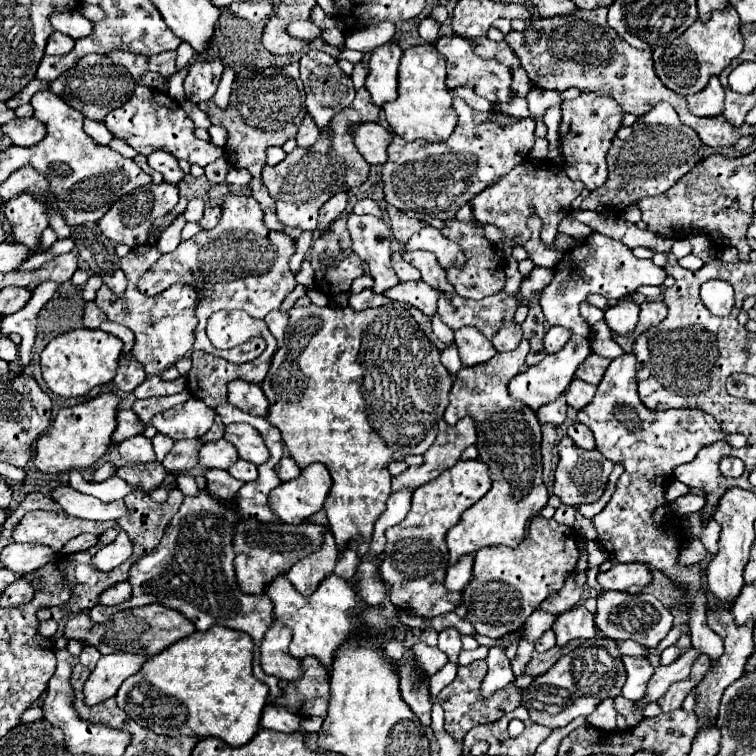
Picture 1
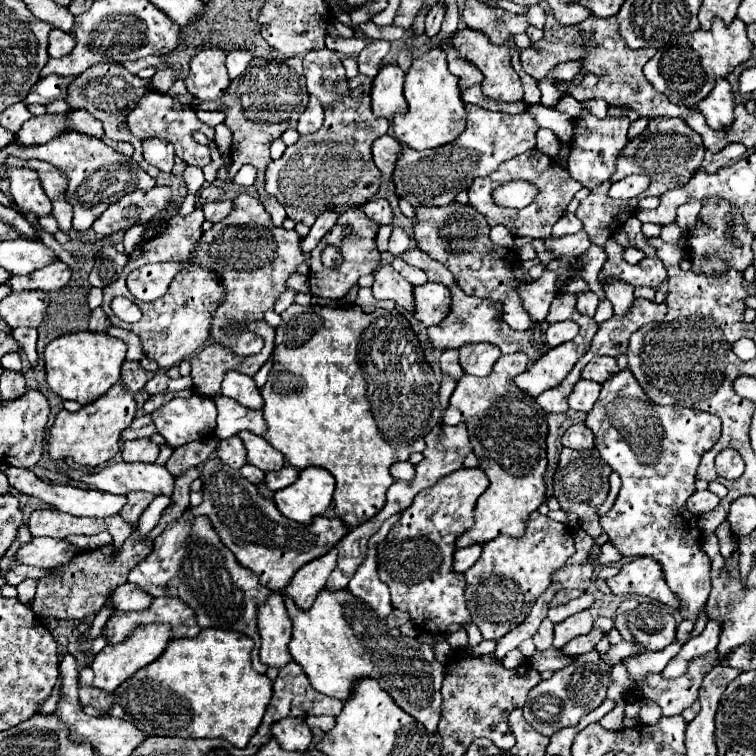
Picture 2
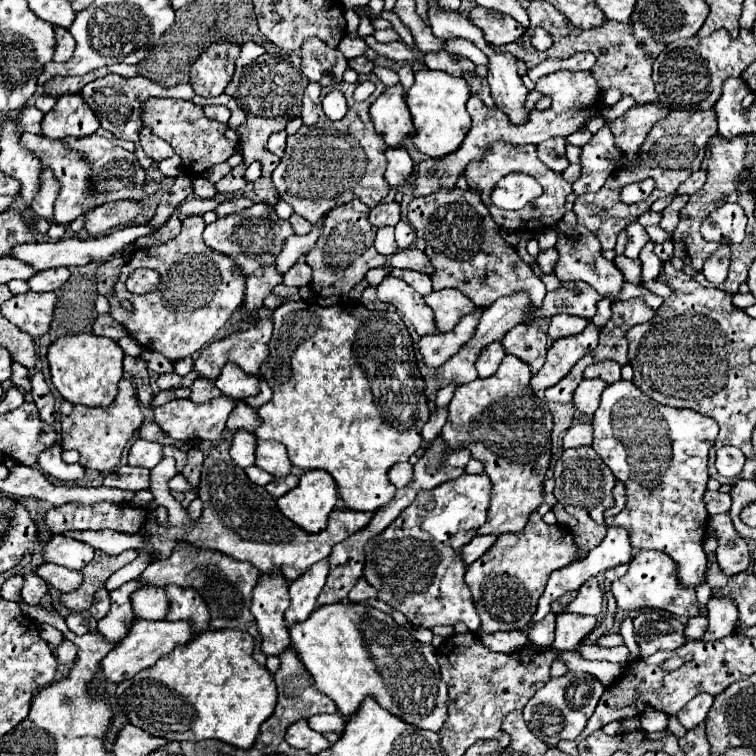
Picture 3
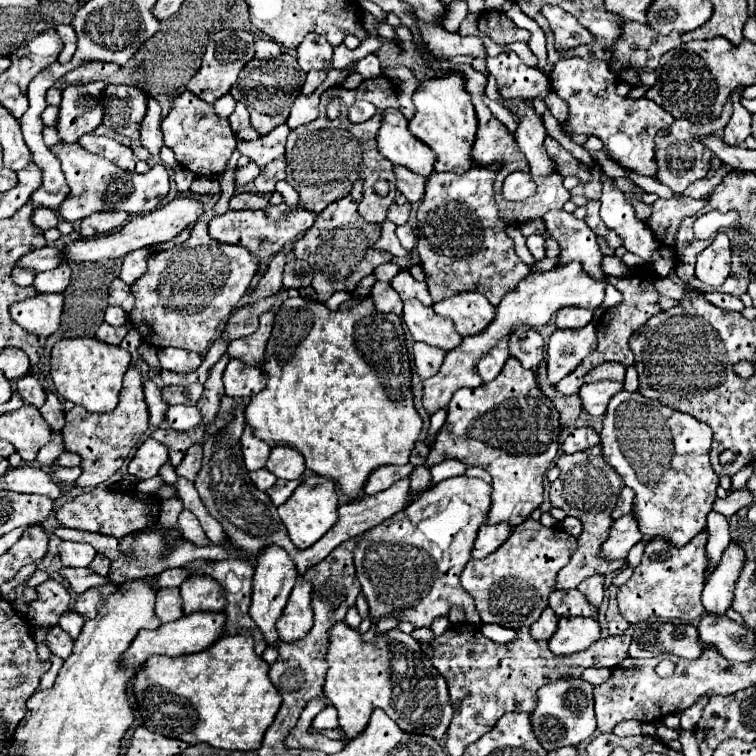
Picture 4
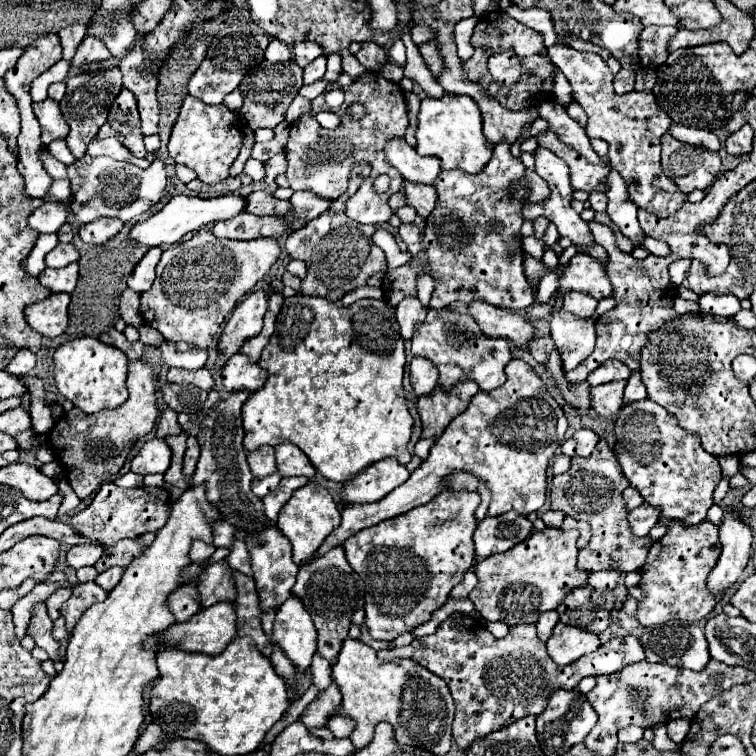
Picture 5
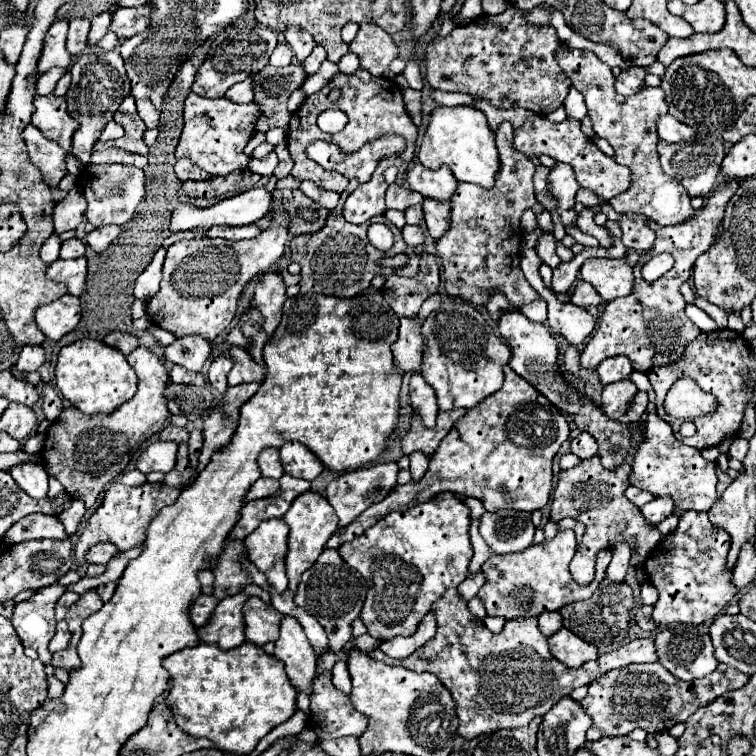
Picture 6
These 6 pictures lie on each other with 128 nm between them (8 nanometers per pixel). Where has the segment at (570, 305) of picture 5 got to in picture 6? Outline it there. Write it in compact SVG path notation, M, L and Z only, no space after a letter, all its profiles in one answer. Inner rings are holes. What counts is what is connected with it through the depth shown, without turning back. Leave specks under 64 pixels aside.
M578 280L578 284L572 290L570 302L576 304L576 306L598 306L602 302L602 298L600 298L600 294L596 292L596 288L590 282Z

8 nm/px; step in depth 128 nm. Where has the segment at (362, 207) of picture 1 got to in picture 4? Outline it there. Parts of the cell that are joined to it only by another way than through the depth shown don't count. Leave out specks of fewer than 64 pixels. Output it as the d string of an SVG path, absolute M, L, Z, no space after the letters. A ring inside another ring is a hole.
M408 202L404 206L392 204L390 210L388 210L388 220L394 222L394 224L406 224L408 216L410 216L410 210L412 210L412 204L408 204Z

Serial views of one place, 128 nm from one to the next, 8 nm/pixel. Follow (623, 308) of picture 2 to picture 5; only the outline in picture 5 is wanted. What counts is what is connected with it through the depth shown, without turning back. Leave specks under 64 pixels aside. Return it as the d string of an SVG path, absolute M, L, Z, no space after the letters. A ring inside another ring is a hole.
M538 148L538 152L536 152L536 174L542 176L542 178L548 182L548 186L550 186L550 196L548 196L546 200L542 200L542 202L528 202L528 204L524 204L522 216L524 216L524 218L530 218L530 220L534 220L534 218L538 218L538 216L548 218L550 222L556 224L560 236L568 236L568 238L572 240L572 244L578 246L578 248L592 244L594 240L592 240L588 222L584 222L584 220L580 218L580 214L578 214L576 210L572 210L572 206L570 206L574 188L572 188L572 184L570 184L570 168L568 168L568 164L566 164L564 160L560 160L558 156L552 156L552 152L544 152L544 148Z

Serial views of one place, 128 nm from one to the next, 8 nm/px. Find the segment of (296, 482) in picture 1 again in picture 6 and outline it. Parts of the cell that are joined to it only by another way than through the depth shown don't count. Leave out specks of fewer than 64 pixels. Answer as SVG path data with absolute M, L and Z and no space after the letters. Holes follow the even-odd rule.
M304 492L304 496L298 496L290 510L284 514L284 520L290 524L290 536L288 536L288 554L286 554L286 574L288 574L288 588L296 592L300 584L300 576L316 562L320 552L324 550L328 538L338 530L338 516L334 508L324 500L324 496L316 492Z

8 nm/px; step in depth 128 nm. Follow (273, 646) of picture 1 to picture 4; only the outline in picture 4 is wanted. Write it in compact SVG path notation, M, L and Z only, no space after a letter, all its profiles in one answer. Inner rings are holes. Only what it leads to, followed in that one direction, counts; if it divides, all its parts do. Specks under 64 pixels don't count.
M276 544L264 546L264 550L260 552L260 556L256 558L256 564L254 564L254 592L252 592L250 616L258 624L260 632L264 634L264 638L270 646L274 642L278 642L278 632L276 632L274 624L286 606L286 600L294 588L296 578L298 578L298 570L296 570L292 558L288 556L288 552L284 552L284 548L276 546Z

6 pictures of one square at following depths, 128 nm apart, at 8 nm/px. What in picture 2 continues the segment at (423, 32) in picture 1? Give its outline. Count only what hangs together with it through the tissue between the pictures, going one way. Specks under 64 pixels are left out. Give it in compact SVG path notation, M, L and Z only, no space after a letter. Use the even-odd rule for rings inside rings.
M436 4L430 8L428 16L426 16L426 36L432 38L440 32L440 24L444 20L444 14L446 14L446 4Z

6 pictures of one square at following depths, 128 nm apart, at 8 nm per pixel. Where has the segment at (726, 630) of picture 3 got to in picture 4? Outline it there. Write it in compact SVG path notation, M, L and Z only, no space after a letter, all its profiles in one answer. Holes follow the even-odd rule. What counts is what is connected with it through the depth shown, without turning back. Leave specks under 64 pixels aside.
M732 540L730 546L722 552L718 566L706 580L706 586L702 592L702 604L706 612L724 614L726 608L732 606L734 584L744 566L744 558L746 558L744 546L738 540Z

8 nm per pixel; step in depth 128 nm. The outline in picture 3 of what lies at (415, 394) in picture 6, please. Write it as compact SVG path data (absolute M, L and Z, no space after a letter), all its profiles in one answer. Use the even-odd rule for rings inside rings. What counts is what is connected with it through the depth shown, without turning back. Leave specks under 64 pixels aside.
M464 316L460 324L450 334L438 334L438 336L424 336L418 342L418 350L424 358L424 362L430 368L440 368L452 354L460 350L460 344L472 336L480 316Z

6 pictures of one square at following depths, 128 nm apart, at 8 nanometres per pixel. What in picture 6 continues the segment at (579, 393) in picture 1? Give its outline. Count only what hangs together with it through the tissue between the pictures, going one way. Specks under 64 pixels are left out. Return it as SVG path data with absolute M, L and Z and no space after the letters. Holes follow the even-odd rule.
M620 380L614 384L604 386L602 392L602 410L608 414L608 418L620 418L622 414L628 412L630 402L634 400L638 388L630 380Z

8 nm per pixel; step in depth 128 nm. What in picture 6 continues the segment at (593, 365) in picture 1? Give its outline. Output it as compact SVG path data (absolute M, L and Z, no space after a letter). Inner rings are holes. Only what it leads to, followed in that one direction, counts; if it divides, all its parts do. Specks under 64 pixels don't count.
M616 356L616 358L606 358L596 370L600 374L600 382L606 386L628 378L632 372L632 364L626 356Z

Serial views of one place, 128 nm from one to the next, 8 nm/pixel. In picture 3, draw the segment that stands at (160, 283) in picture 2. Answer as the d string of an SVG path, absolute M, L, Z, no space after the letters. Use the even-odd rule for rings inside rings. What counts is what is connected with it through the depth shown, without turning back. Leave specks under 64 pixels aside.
M146 268L136 270L126 282L132 294L148 294L152 292L152 288L156 288L156 284L160 284L160 276L156 276L156 272L146 270Z

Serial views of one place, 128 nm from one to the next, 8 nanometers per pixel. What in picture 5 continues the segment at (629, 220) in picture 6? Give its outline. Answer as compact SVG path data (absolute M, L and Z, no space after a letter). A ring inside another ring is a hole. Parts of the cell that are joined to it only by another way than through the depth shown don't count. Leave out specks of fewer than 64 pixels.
M590 192L590 204L592 204L594 212L606 212L608 198L604 192ZM646 236L644 240L642 240L642 248L646 248L650 254L654 254L654 256L666 256L668 254L668 246L664 244L664 242L658 242L658 240L654 240L654 238L650 238L650 236Z

